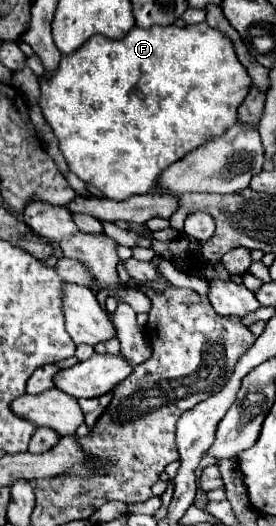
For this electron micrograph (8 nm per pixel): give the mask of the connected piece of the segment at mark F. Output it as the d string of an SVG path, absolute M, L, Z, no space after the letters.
M196 23L196 25L186 25L186 27L176 27L176 25L160 27L160 25L156 25L150 29L132 27L130 33L120 41L108 39L104 35L94 35L72 55L62 55L60 67L58 67L58 71L54 71L52 79L50 81L40 79L40 89L42 89L40 107L42 107L46 121L50 123L52 131L54 131L54 135L60 141L60 151L62 151L70 171L76 173L82 181L94 185L98 191L102 191L110 199L128 199L130 195L142 195L142 193L152 191L160 171L164 171L168 165L176 163L186 153L194 151L196 147L204 145L206 141L222 135L226 131L226 127L232 127L232 123L238 121L238 107L246 99L250 87L252 87L252 79L246 73L246 67L236 59L232 41L224 33L220 33L218 29L212 29L208 23Z

